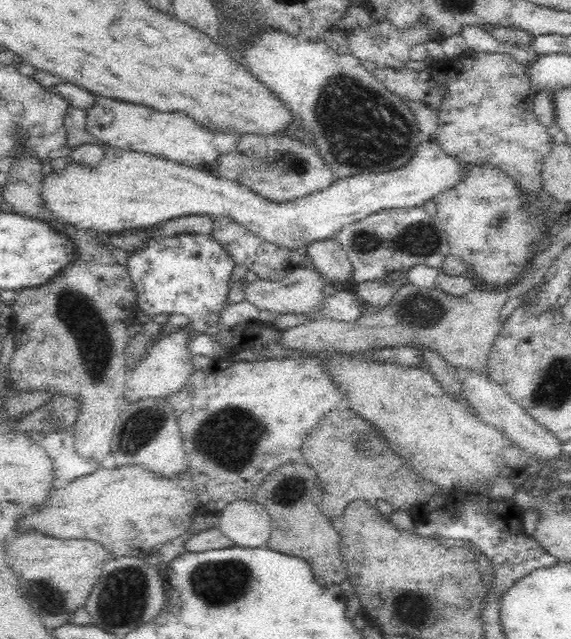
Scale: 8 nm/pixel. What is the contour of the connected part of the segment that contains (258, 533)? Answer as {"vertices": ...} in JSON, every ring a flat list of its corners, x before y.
{"vertices":[[235,499,215,513,217,527,233,545,261,547,269,539,272,521,266,507,255,499]]}

